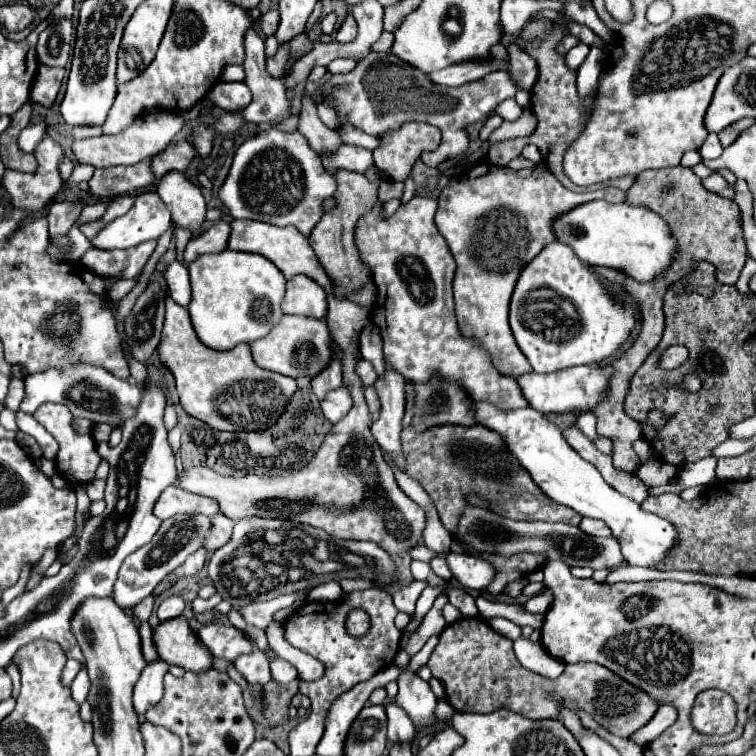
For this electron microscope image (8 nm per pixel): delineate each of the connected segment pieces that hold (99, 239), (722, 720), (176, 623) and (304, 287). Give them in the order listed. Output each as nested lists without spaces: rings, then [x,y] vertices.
[[[146,191],[136,197],[132,209],[124,217],[116,217],[94,239],[90,239],[90,245],[96,249],[128,249],[128,247],[134,247],[142,241],[158,239],[170,227],[174,227],[174,223],[170,219],[168,207],[164,205],[164,201],[160,201],[156,191]]]
[[[718,689],[701,692],[695,699],[691,721],[694,729],[706,735],[726,735],[737,724],[736,703]]]
[[[176,617],[160,623],[154,629],[154,643],[158,655],[170,665],[184,667],[186,671],[212,669],[212,653],[210,649],[192,633],[184,617]]]
[[[296,275],[286,283],[286,295],[282,301],[282,311],[290,315],[308,315],[322,319],[326,315],[326,291],[310,277]]]

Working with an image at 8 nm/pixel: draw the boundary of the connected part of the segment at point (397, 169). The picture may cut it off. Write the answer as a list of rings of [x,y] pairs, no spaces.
[[[404,123],[392,133],[380,137],[380,145],[374,149],[374,165],[390,177],[390,181],[406,181],[414,169],[414,163],[420,159],[422,151],[432,151],[440,145],[440,129],[428,123]]]

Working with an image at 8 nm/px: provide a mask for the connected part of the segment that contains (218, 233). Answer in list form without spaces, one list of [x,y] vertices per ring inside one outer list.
[[[216,221],[200,237],[190,239],[190,243],[188,243],[186,251],[184,251],[186,263],[190,263],[196,257],[206,255],[206,253],[220,253],[220,251],[224,251],[226,245],[228,245],[228,237],[230,237],[230,223],[228,221]]]

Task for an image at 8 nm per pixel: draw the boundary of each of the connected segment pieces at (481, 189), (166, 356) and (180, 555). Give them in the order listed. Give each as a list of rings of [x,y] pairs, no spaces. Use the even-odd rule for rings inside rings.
[[[488,161],[470,167],[460,177],[452,177],[440,191],[434,221],[458,265],[454,277],[458,329],[462,337],[472,337],[480,341],[482,349],[488,349],[492,365],[496,365],[500,373],[516,379],[532,371],[508,325],[512,289],[524,265],[528,265],[528,261],[532,261],[548,243],[556,241],[552,233],[552,221],[556,217],[594,199],[620,203],[626,201],[626,191],[604,187],[592,193],[574,193],[550,171],[538,171],[536,167],[512,171]],[[482,223],[508,223],[508,229],[480,229]]]
[[[170,297],[166,299],[166,319],[158,353],[162,365],[166,365],[176,379],[184,411],[218,431],[270,429],[280,419],[280,413],[284,413],[284,405],[288,405],[292,393],[298,389],[296,379],[260,369],[246,343],[232,351],[214,351],[206,347],[196,337],[188,311]]]
[[[174,515],[166,521],[162,521],[154,539],[148,545],[134,551],[130,557],[126,557],[124,565],[120,567],[118,581],[116,581],[114,593],[112,593],[116,603],[122,609],[132,609],[144,597],[148,597],[166,575],[170,575],[176,567],[180,567],[190,553],[194,553],[196,549],[202,547],[202,541],[204,541],[208,529],[210,529],[210,519],[204,515]]]

